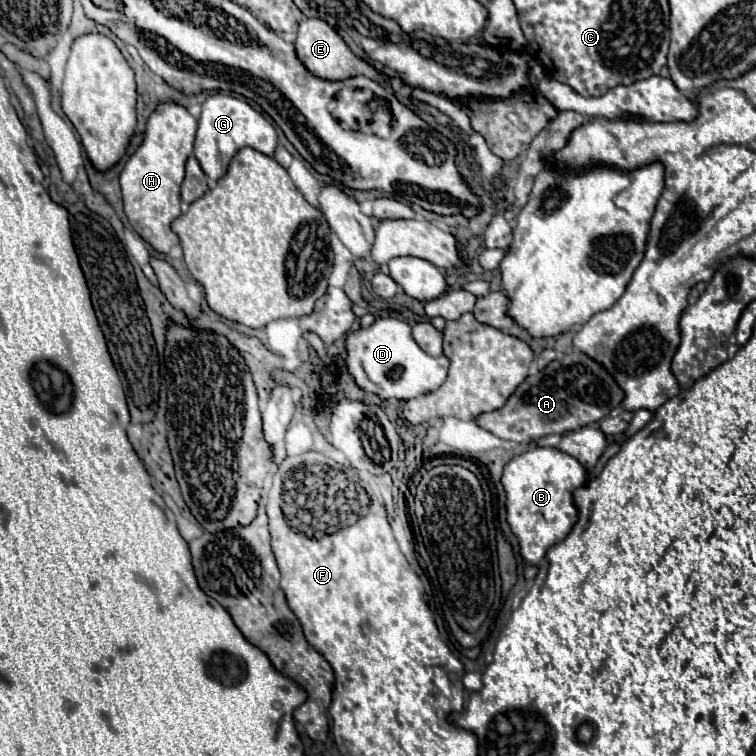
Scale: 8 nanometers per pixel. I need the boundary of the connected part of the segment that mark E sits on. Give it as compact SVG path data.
M304 19L300 23L300 29L298 29L298 37L296 37L296 53L298 53L298 59L306 65L306 69L310 73L314 73L316 77L320 79L326 79L326 81L342 81L342 79L348 79L348 77L356 77L356 75L364 75L380 85L388 85L380 71L376 71L372 65L368 65L366 61L358 59L350 49L348 45L344 43L344 39L332 29L328 27L328 23L324 23L322 19Z

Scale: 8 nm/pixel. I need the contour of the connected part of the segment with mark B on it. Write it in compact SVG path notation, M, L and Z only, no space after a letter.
M536 447L514 457L502 473L506 491L506 521L518 539L520 555L528 565L538 565L548 547L560 543L576 523L572 491L586 483L586 469L568 453L554 447Z

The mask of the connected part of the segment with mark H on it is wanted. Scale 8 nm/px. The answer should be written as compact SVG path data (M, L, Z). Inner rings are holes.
M162 103L150 115L144 141L136 149L136 153L126 161L120 173L120 187L124 199L124 213L132 225L132 229L154 247L154 251L168 255L170 249L178 243L178 237L172 233L170 223L182 215L180 211L180 185L184 181L186 159L192 155L194 139L196 139L196 119L188 113L188 109Z

